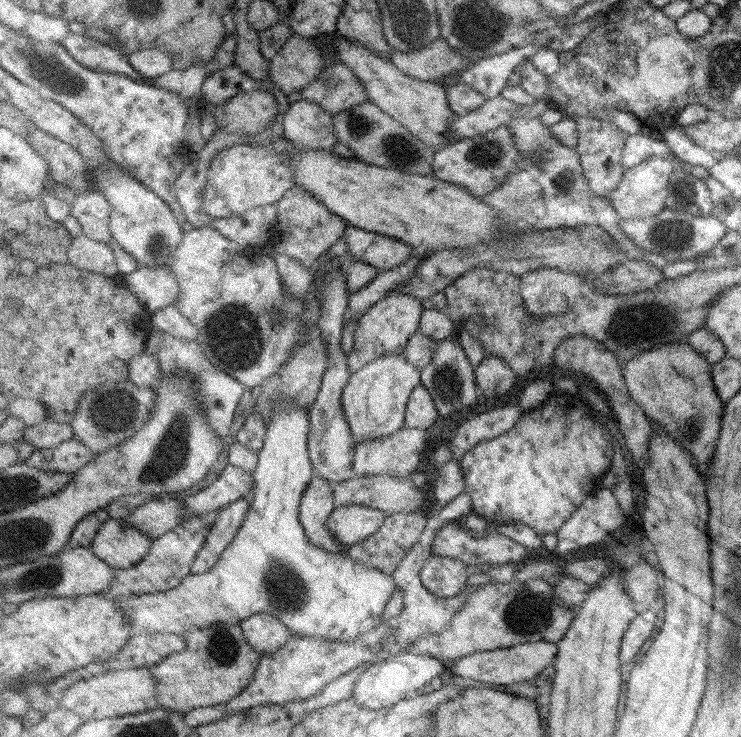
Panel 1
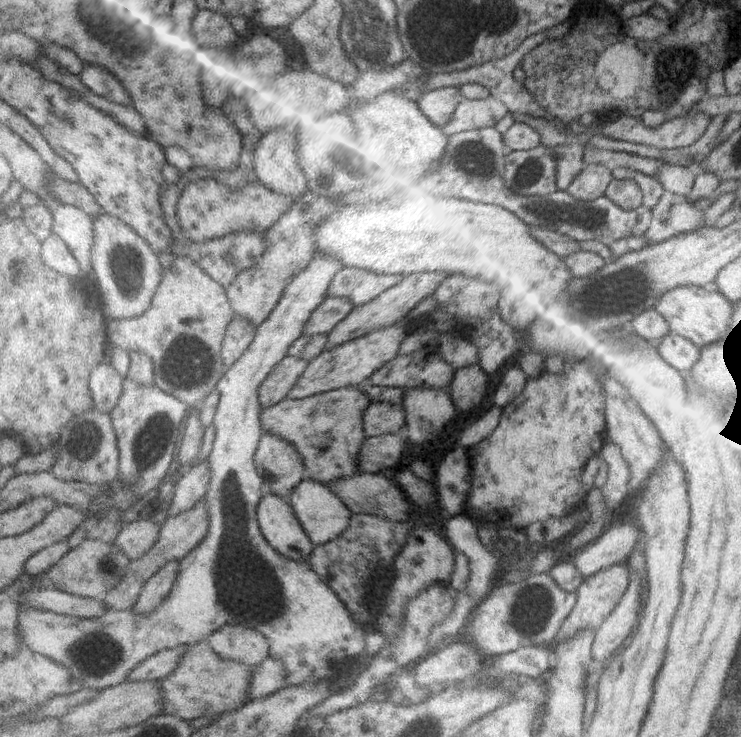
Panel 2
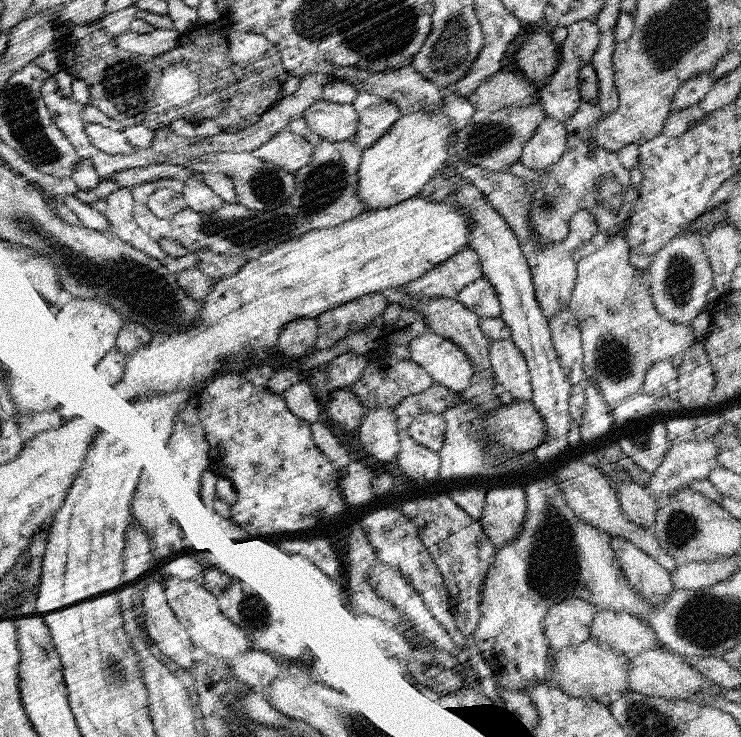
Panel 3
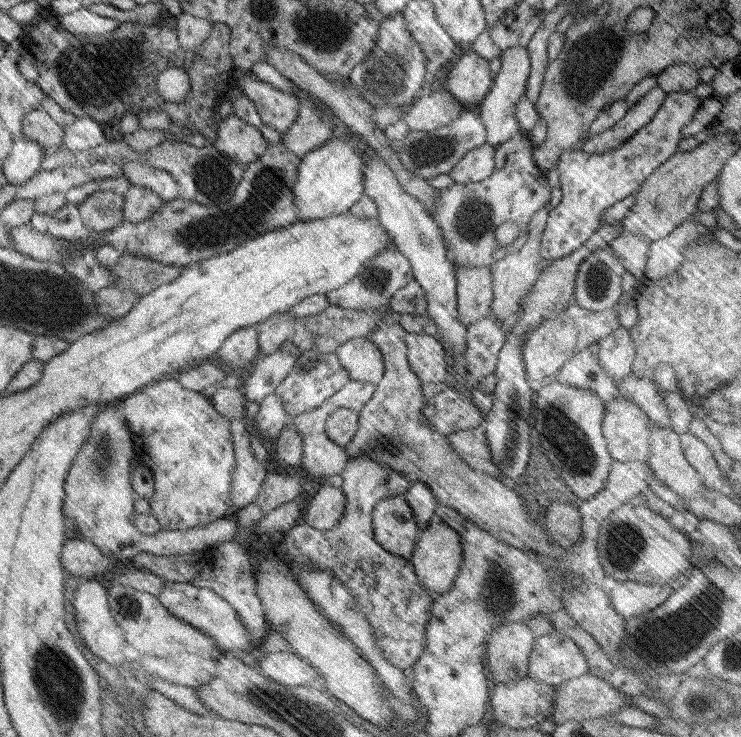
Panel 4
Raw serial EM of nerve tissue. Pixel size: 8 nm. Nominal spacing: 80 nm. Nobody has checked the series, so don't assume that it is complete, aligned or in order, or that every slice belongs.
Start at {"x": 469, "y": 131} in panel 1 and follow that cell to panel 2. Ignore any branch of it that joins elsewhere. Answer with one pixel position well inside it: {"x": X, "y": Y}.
{"x": 472, "y": 114}

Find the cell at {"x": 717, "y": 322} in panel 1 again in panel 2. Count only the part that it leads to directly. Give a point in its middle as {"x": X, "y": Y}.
{"x": 699, "y": 316}

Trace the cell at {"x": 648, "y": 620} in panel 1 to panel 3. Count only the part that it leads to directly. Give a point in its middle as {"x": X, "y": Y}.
{"x": 162, "y": 629}

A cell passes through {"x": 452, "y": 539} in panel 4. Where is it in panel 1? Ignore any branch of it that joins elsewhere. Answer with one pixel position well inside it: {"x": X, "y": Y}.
{"x": 318, "y": 504}

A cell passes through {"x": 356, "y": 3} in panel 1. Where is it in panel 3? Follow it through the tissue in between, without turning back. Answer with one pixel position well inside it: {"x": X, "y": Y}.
{"x": 497, "y": 28}

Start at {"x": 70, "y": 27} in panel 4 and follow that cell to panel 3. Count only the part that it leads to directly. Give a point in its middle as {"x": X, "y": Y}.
{"x": 148, "y": 45}

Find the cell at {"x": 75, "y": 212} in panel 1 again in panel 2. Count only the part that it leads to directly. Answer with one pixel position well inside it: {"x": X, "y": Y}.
{"x": 75, "y": 227}

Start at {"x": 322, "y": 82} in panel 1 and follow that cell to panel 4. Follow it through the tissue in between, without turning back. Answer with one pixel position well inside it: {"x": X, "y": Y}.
{"x": 434, "y": 109}

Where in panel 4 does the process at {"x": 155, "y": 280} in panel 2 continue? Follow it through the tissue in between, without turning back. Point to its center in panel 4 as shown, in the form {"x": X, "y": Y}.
{"x": 596, "y": 287}

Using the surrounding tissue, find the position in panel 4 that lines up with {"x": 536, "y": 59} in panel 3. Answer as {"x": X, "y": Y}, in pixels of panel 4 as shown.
{"x": 473, "y": 78}

